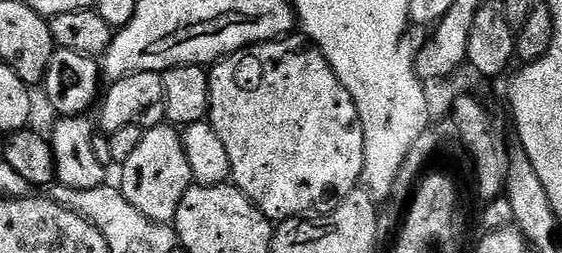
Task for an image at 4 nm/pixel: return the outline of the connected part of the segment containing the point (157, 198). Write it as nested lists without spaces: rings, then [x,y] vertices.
[[[167,122],[143,130],[140,146],[132,152],[128,161],[120,164],[120,171],[123,197],[132,201],[132,206],[140,209],[140,213],[154,223],[173,224],[176,209],[180,209],[180,201],[184,201],[184,193],[188,193],[194,183],[192,165],[188,165],[188,155],[184,153],[179,128]]]

